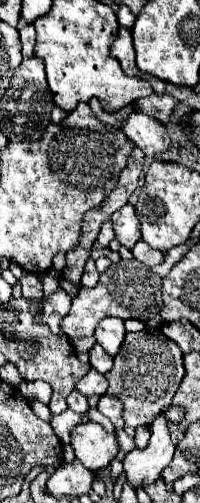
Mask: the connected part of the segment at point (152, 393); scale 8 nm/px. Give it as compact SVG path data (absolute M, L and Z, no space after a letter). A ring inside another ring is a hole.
M156 330L128 332L120 352L114 356L114 368L106 374L110 382L106 394L122 402L125 425L134 427L134 419L155 419L172 402L182 376L182 350L170 338Z

